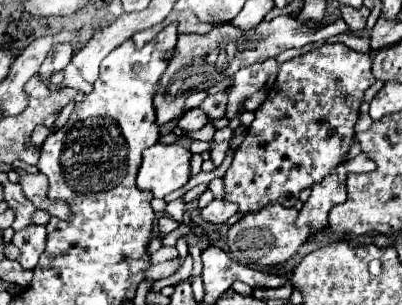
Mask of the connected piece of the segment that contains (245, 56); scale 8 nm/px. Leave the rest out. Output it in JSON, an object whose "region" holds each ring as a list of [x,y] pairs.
{"region":[[[276,16],[270,22],[262,20],[252,30],[240,30],[240,28],[234,28],[232,24],[220,24],[220,26],[214,26],[214,30],[210,30],[208,34],[178,34],[178,44],[176,44],[178,54],[162,74],[160,90],[154,96],[156,124],[162,126],[170,120],[176,120],[182,114],[184,100],[190,94],[206,90],[230,78],[244,66],[250,66],[254,62],[264,62],[268,58],[276,58],[280,52],[288,48],[302,48],[306,44],[330,38],[334,34],[344,34],[344,32],[350,32],[350,30],[346,28],[346,22],[342,18],[338,18],[328,26],[312,28],[308,24],[298,22],[292,16]]]}

